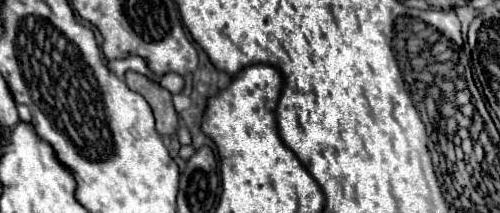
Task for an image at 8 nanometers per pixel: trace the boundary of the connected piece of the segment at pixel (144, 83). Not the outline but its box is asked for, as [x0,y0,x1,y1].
[125,72,179,136]

